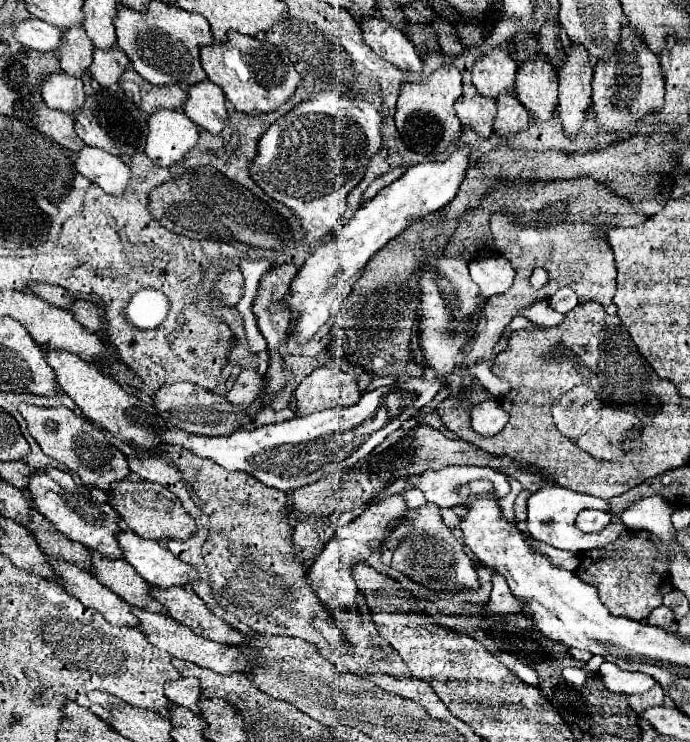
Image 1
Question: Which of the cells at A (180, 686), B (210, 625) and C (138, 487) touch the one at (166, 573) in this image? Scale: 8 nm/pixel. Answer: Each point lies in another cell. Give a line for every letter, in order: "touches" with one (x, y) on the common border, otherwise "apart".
A: apart
B: touches (166, 587)
C: touches (140, 536)

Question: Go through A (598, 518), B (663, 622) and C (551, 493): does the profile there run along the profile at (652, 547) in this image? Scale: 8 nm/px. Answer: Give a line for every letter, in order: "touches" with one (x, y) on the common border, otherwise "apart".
A: apart
B: touches (653, 609)
C: touches (606, 546)

